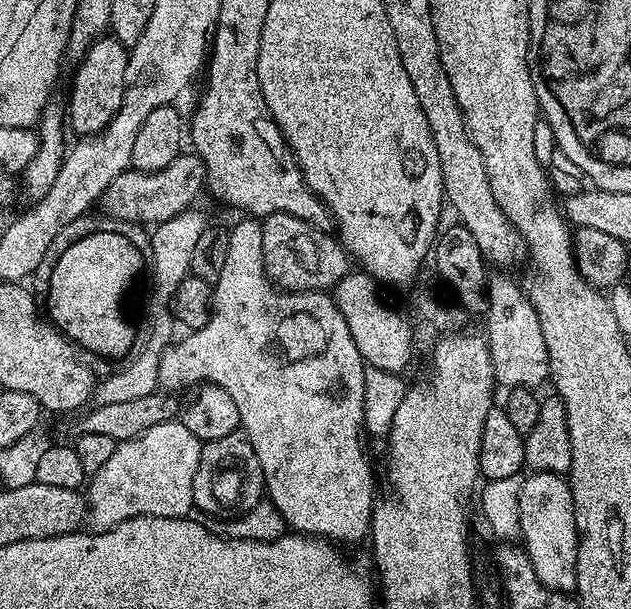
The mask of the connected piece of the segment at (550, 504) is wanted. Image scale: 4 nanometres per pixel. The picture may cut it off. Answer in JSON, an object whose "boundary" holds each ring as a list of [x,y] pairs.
{"boundary":[[[531,472],[522,481],[520,486],[520,537],[522,547],[540,582],[554,592],[574,593],[579,531],[575,529],[575,507],[571,486],[563,476],[552,472]]]}

